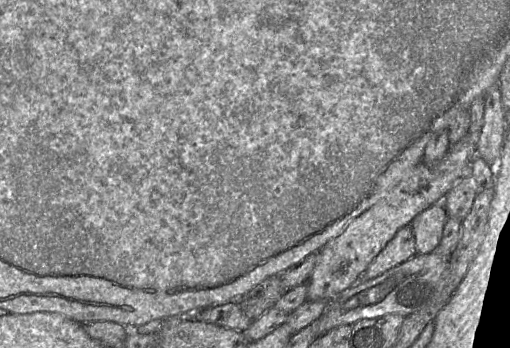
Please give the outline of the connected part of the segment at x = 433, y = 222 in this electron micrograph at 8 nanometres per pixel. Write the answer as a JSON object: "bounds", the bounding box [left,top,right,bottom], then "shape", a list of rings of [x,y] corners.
{"bounds":[410,204,448,255],"shape":[[[435,204],[417,215],[410,224],[418,255],[433,252],[440,243],[448,216],[442,204]]]}

